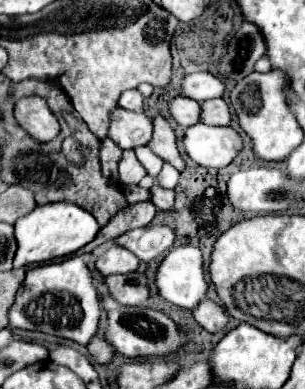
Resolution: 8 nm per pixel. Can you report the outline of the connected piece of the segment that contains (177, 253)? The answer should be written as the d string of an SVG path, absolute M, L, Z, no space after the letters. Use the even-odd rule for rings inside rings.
M192 246L172 248L156 270L156 288L166 302L192 310L208 288L200 250Z

